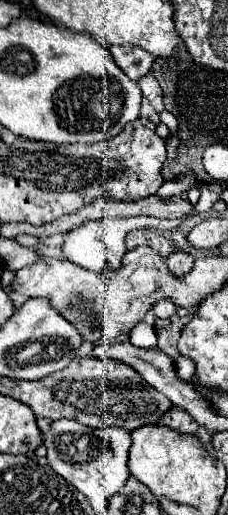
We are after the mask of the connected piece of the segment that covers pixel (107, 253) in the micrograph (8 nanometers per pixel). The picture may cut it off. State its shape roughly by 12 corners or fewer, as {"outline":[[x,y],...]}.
{"outline":[[154,217],[86,221],[64,235],[68,261],[118,269],[124,239],[138,228],[168,230],[179,219]]}

